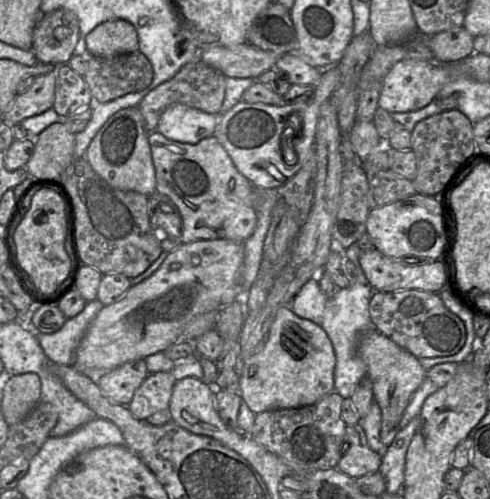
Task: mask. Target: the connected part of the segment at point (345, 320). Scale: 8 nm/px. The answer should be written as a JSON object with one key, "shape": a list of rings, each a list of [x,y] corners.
{"shape":[[[356,242],[345,249],[345,257],[355,264],[356,282],[339,289],[333,296],[326,296],[314,278],[304,284],[290,304],[299,317],[319,325],[329,337],[335,353],[334,391],[343,399],[350,398],[359,380],[367,374],[367,368],[357,351],[358,338],[362,332],[377,330],[370,318],[369,302],[375,291],[369,284],[359,264],[361,250]]]}

